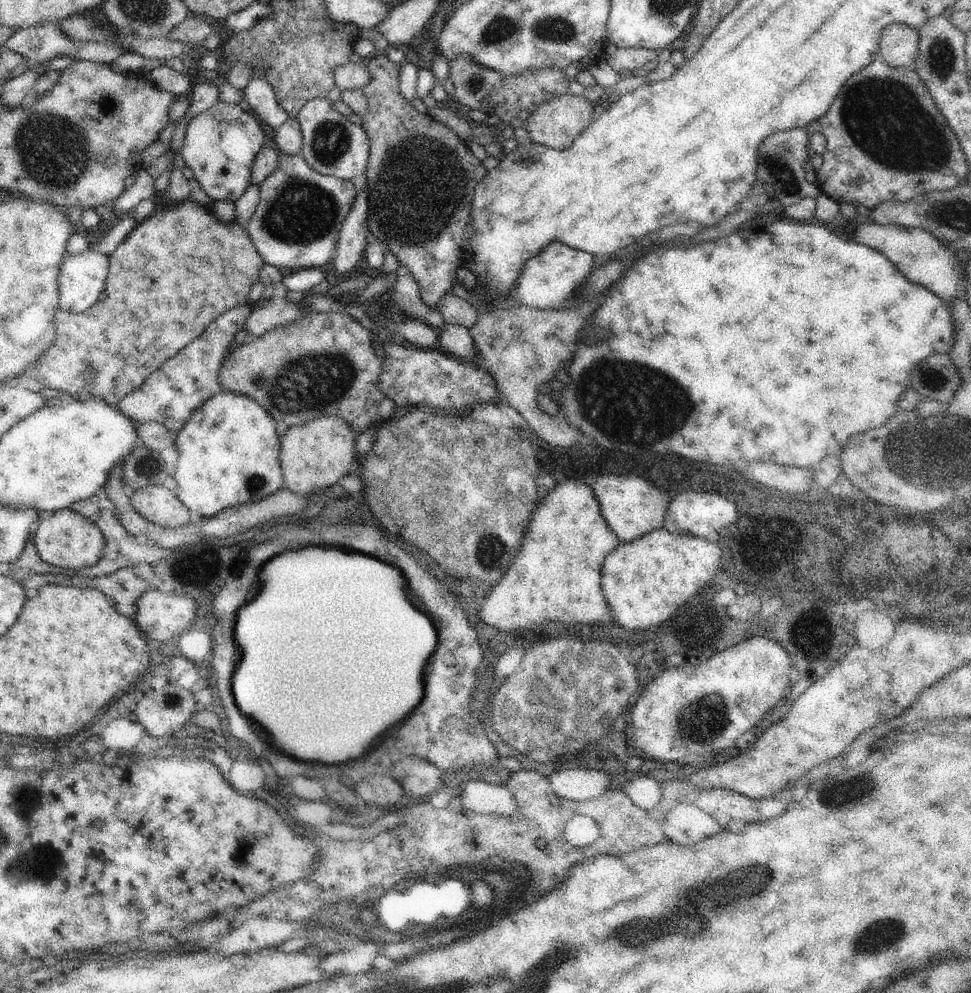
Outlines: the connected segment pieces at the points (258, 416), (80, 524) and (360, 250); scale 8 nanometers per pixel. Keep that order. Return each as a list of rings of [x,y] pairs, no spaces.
[[[220,391],[216,396],[212,396],[200,410],[196,410],[192,414],[192,418],[184,424],[184,428],[176,433],[175,449],[178,451],[178,461],[176,462],[176,472],[174,472],[174,480],[176,480],[175,495],[182,501],[182,504],[189,508],[193,515],[203,517],[211,517],[218,514],[224,509],[242,506],[253,502],[258,502],[262,499],[267,499],[271,494],[284,489],[284,472],[280,468],[280,436],[277,434],[277,423],[264,411],[258,404],[242,394],[236,392]]]
[[[70,507],[58,509],[53,516],[41,520],[32,536],[39,555],[48,563],[62,568],[82,570],[94,566],[102,556],[104,548],[103,532],[94,522],[85,519]]]
[[[360,190],[350,208],[350,214],[339,232],[337,254],[332,260],[336,272],[344,276],[354,273],[354,268],[363,258],[366,246],[369,244],[368,227],[368,190]]]

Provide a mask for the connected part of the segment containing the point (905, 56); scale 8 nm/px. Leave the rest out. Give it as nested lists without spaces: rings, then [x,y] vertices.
[[[892,24],[879,42],[879,58],[894,68],[911,68],[919,51],[919,32],[904,24]]]

